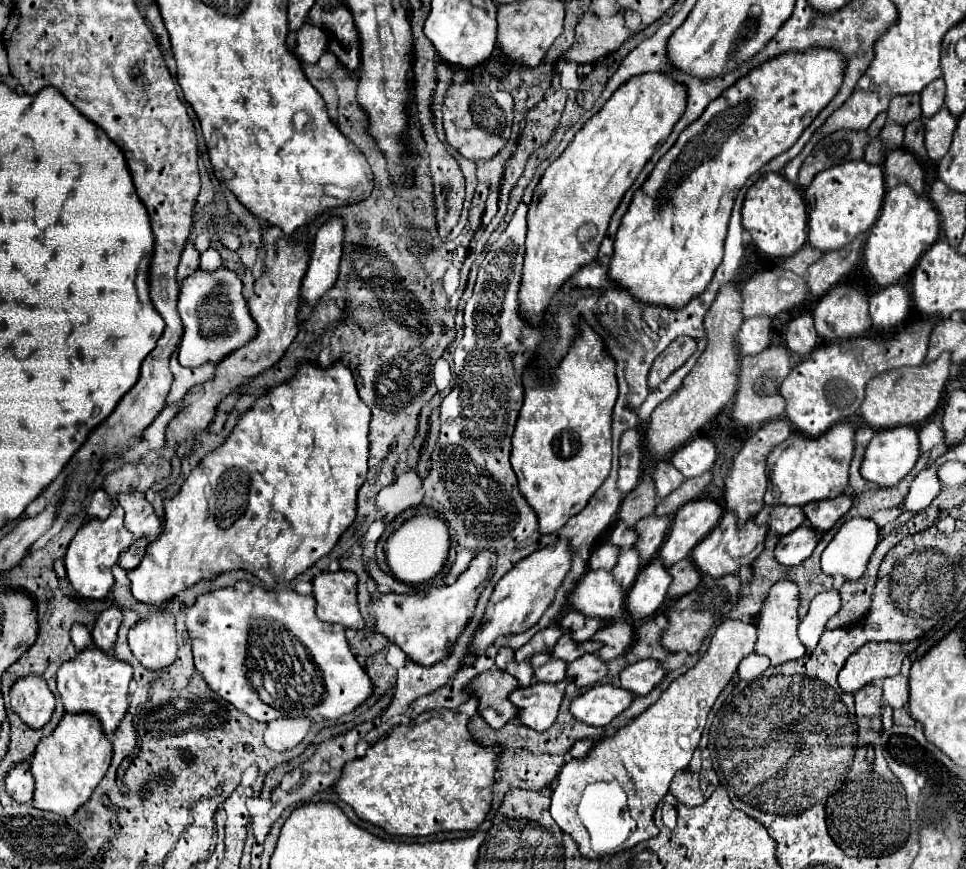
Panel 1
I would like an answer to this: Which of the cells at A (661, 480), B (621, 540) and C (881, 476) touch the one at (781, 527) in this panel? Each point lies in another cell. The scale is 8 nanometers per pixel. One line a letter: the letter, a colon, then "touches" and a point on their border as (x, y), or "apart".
A: apart
B: apart
C: apart

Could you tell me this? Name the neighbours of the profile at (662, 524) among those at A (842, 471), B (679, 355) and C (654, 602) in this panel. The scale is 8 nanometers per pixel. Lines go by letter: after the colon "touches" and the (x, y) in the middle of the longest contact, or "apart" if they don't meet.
A: apart
B: apart
C: touches (650, 561)

